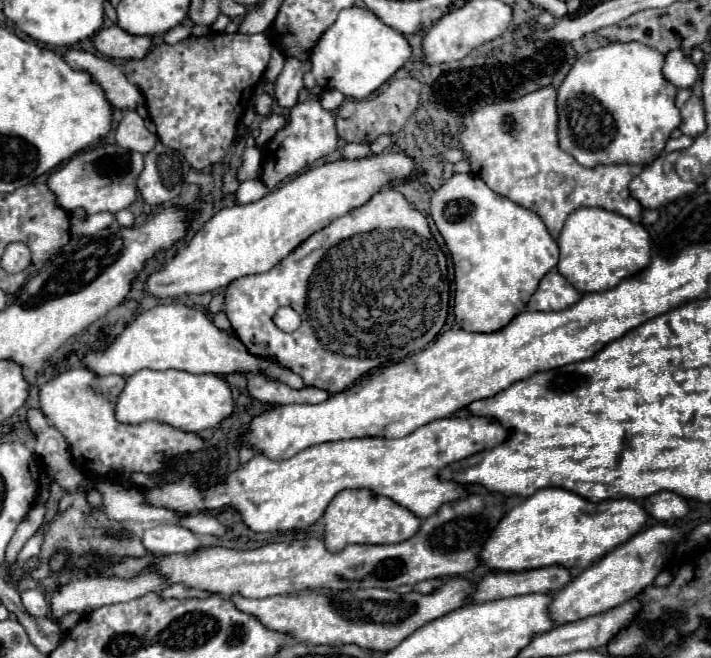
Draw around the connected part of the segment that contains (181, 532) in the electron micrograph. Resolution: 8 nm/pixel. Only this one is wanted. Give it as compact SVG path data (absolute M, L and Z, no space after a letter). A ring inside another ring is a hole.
M160 524L144 532L142 538L148 552L156 556L188 554L200 548L200 538L180 524Z

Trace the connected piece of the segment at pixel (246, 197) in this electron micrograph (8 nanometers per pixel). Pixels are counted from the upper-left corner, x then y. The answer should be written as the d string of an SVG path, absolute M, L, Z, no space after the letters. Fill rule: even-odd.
M246 180L236 190L236 204L250 204L268 194L268 188L260 180Z

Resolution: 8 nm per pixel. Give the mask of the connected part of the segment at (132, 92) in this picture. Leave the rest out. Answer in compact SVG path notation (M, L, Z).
M68 50L64 54L64 60L74 70L88 72L92 82L96 82L104 90L104 96L112 108L134 110L142 118L148 118L144 96L140 94L140 90L134 84L130 84L126 80L122 68L112 64L108 58L98 58L84 50Z

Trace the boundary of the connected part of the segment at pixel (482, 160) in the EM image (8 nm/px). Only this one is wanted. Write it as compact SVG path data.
M544 86L544 90L534 90L532 94L524 94L524 98L494 102L466 114L456 140L466 162L472 166L472 174L498 194L536 212L552 238L558 238L568 214L586 206L614 210L632 222L640 222L642 206L628 194L628 182L640 174L644 166L600 164L596 168L584 168L560 150L554 86Z

